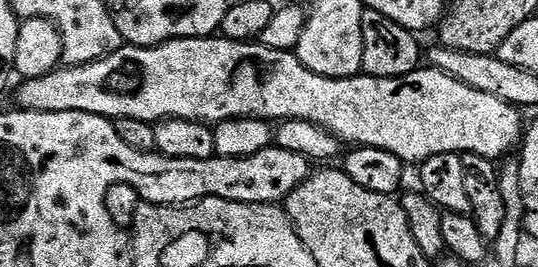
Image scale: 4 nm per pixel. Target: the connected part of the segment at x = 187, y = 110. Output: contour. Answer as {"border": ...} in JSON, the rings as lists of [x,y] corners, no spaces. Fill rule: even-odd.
{"border":[[[223,35],[179,37],[177,41],[165,41],[150,49],[125,44],[123,49],[97,61],[61,67],[50,75],[21,80],[19,84],[16,101],[21,110],[34,109],[37,113],[82,111],[116,121],[142,119],[153,123],[170,117],[201,123],[219,123],[243,117],[256,117],[269,123],[298,119],[322,127],[349,146],[378,147],[382,151],[390,151],[390,155],[398,155],[398,159],[405,163],[419,163],[443,153],[473,153],[500,159],[508,155],[503,153],[510,152],[512,148],[515,150],[522,141],[522,113],[517,106],[494,99],[494,95],[486,95],[486,91],[478,91],[437,69],[421,67],[410,75],[394,79],[367,75],[323,77],[304,66],[295,52],[278,51],[259,43],[231,41]]]}

